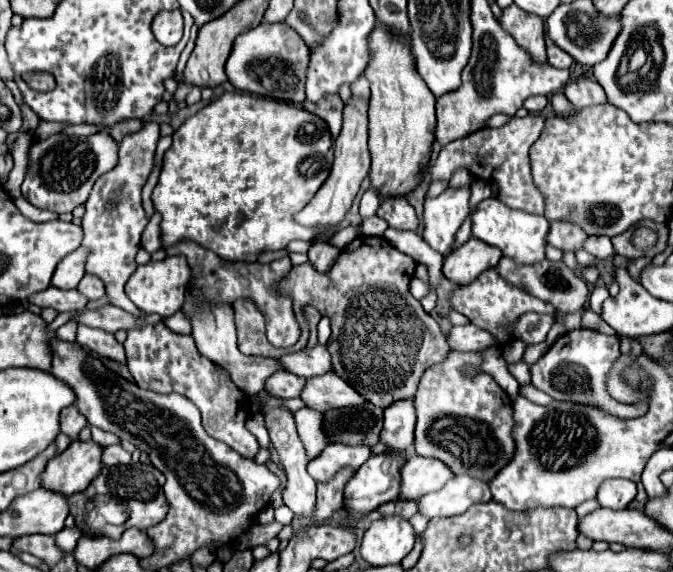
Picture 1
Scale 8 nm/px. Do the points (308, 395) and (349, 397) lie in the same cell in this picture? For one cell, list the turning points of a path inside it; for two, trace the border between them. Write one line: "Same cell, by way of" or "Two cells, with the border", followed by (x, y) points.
Same cell, by way of (329, 396)

